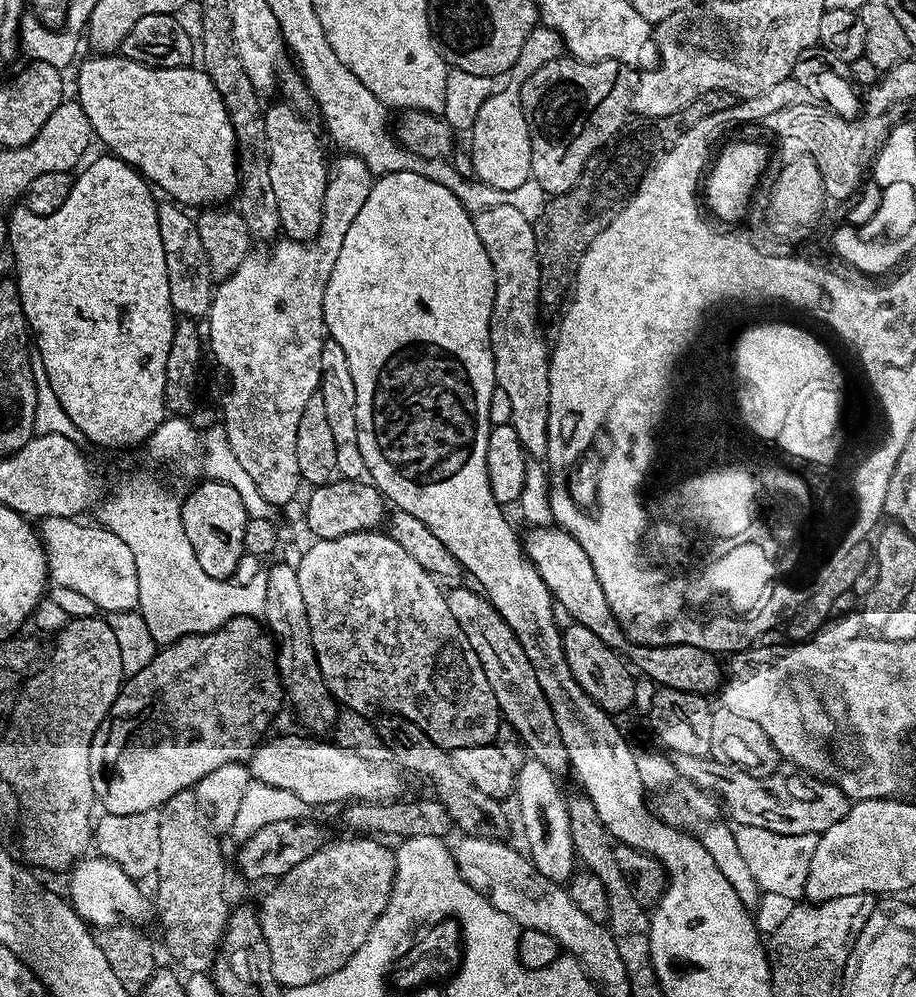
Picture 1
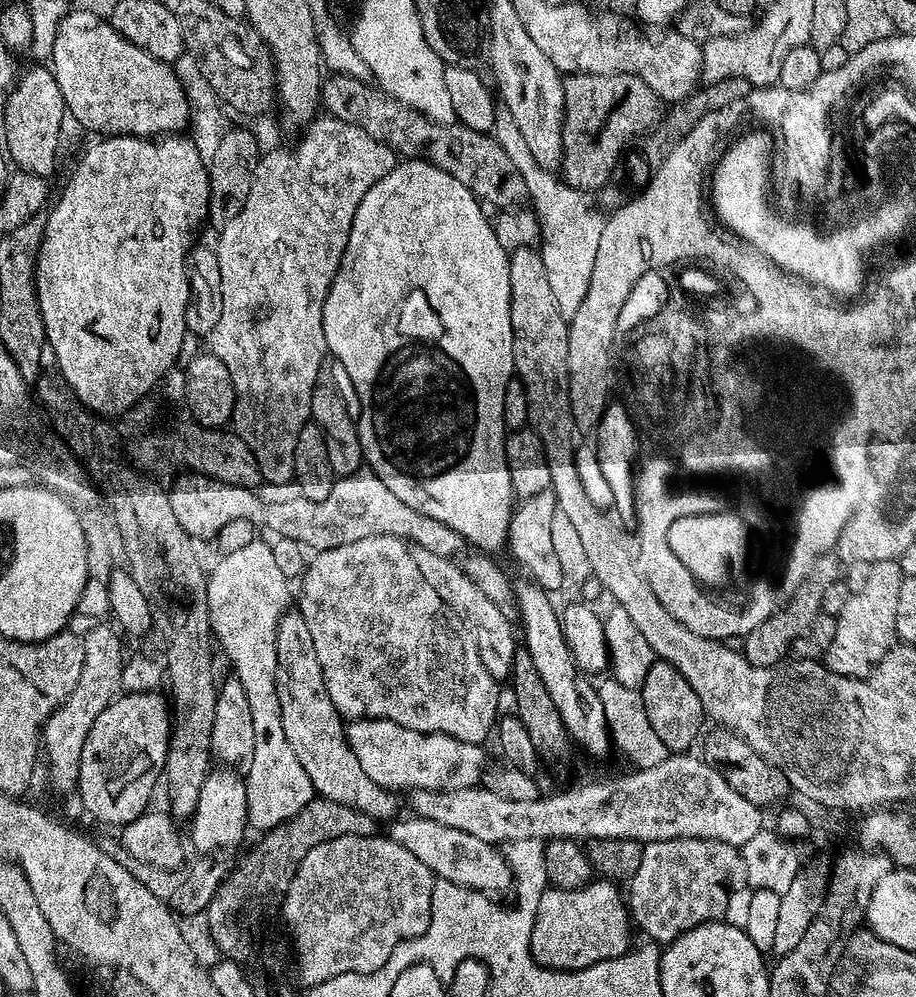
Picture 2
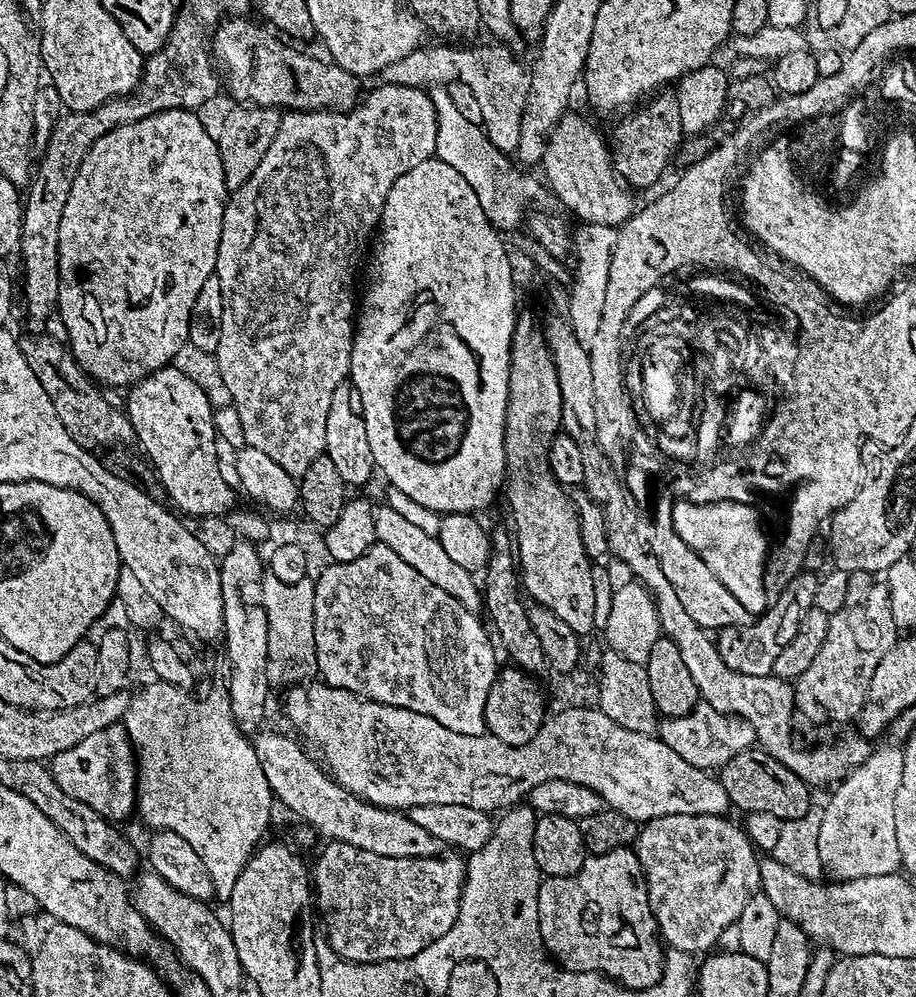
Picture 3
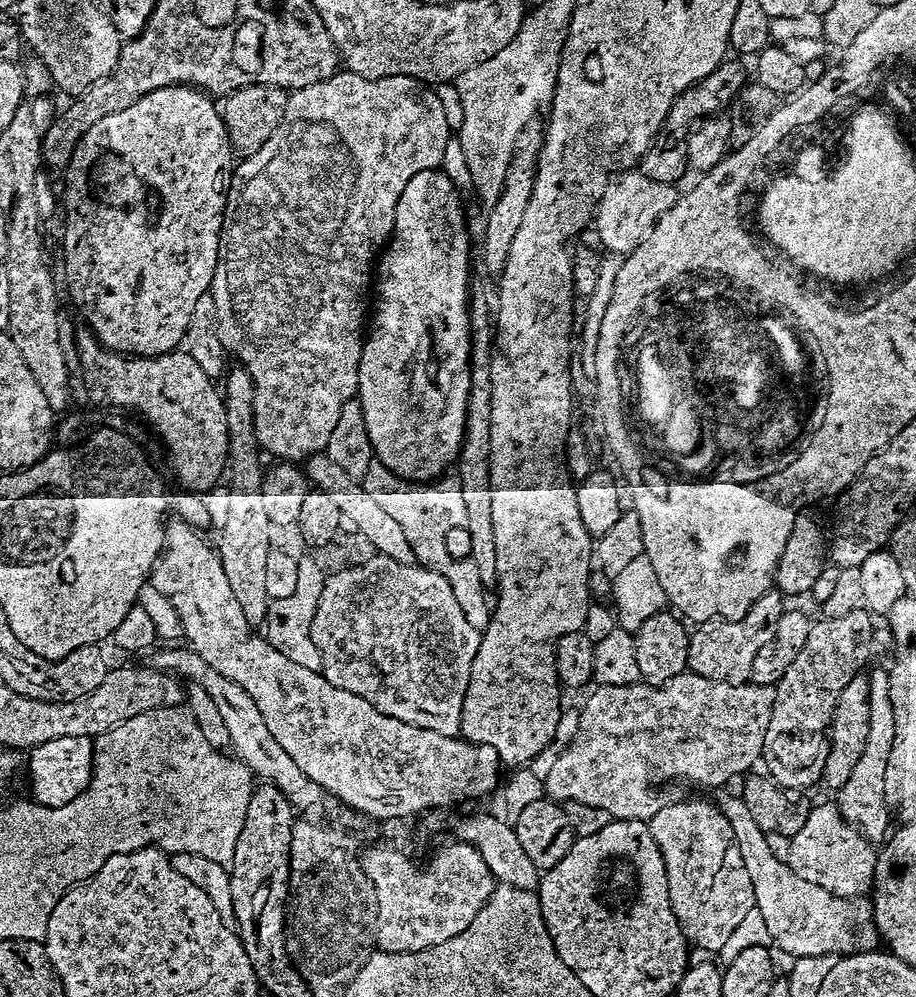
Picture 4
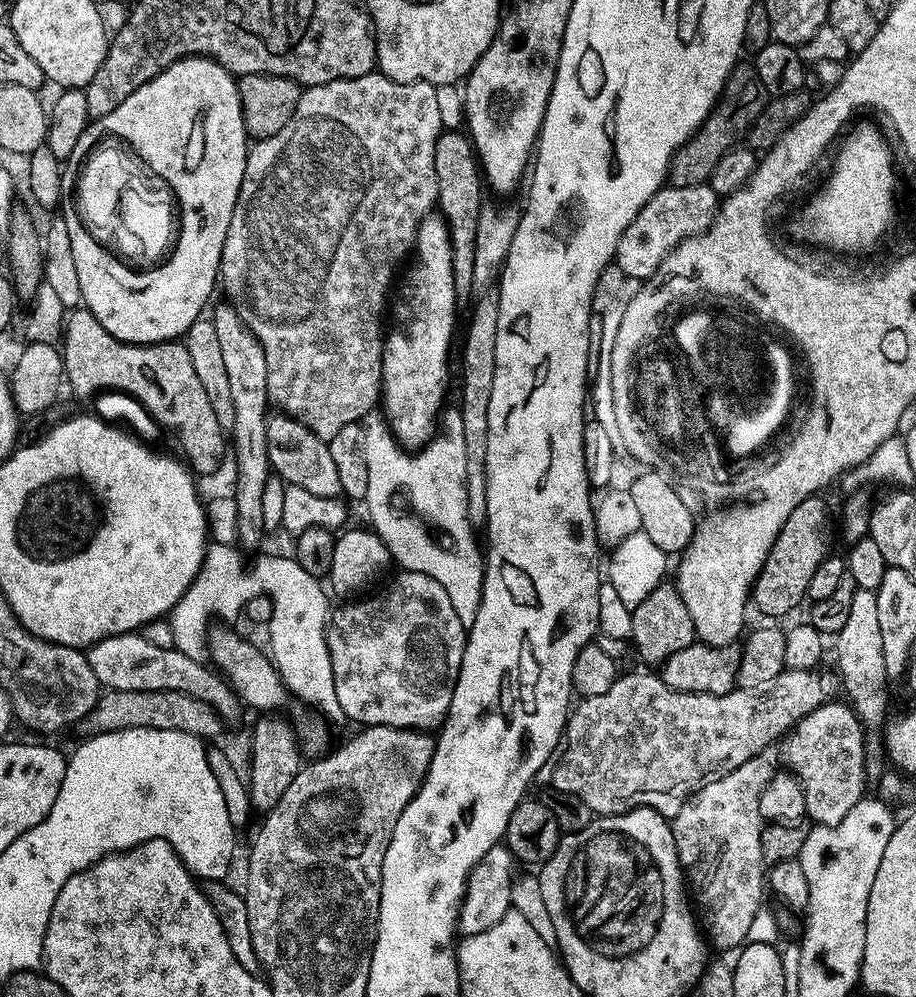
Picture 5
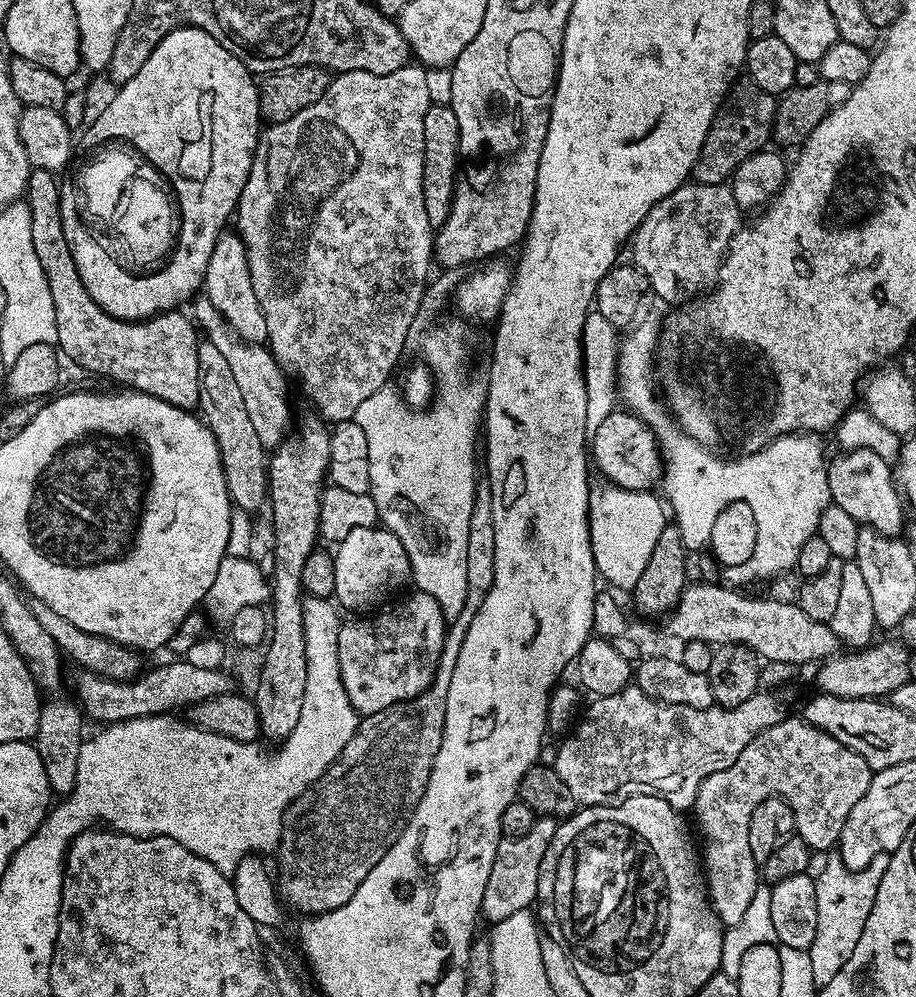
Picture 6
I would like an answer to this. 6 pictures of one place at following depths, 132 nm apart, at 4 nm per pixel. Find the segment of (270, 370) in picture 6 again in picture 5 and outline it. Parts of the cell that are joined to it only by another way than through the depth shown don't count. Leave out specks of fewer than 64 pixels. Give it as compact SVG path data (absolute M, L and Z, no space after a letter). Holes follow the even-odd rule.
M283 414L269 415L266 422L266 446L268 467L284 479L285 485L302 486L302 490L307 490L309 494L319 494L322 498L334 498L343 493L328 441L318 438L318 434L314 434L314 430L307 428L301 420Z

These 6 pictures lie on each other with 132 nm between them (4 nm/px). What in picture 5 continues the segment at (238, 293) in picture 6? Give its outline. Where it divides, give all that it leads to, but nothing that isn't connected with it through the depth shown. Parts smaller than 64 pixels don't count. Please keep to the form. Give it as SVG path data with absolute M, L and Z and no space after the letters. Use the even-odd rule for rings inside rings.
M231 303L211 313L214 330L222 349L226 365L226 378L230 382L230 398L234 402L234 426L230 429L230 448L236 451L236 492L234 505L237 508L236 536L248 548L256 548L264 536L264 495L268 492L268 447L266 446L266 422L270 415L268 383L266 382L266 354L258 338L242 322Z

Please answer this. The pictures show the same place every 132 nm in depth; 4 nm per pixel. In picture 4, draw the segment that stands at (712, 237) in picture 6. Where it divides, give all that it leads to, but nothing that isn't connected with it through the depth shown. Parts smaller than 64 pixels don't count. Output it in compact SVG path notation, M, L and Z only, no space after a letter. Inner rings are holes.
M624 170L617 176L620 177L615 177L600 193L594 209L594 229L607 253L627 254L645 240L663 212L676 204L678 192L673 185L654 182L654 178L646 178L639 170Z

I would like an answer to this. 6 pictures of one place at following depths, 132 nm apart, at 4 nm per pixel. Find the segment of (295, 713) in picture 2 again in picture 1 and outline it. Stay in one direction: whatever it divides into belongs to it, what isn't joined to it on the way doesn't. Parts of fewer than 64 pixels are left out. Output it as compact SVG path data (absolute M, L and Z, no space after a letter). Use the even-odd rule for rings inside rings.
M276 562L272 569L267 569L266 576L266 606L262 615L267 631L274 637L276 645L276 674L283 688L287 703L292 703L296 716L305 724L307 731L312 734L324 734L336 723L338 702L328 691L322 678L322 670L318 666L318 658L314 654L314 638L310 638L310 618L306 618L306 601L302 599L302 589L298 583L295 568Z

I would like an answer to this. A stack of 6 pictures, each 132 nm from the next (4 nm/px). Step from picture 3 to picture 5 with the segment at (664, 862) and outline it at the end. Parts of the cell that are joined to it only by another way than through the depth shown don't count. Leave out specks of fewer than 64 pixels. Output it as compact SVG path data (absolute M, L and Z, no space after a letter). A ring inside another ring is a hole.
M768 750L750 758L750 762L742 762L738 770L730 770L730 774L718 778L718 782L710 782L693 792L682 806L682 810L678 810L678 814L670 820L674 846L678 850L680 866L684 870L691 899L702 917L702 924L711 947L713 944L714 947L720 948L719 950L736 950L745 943L754 916L765 903L763 890L756 888L760 884L760 879L762 881L765 879L765 869L752 867L762 861L760 849L762 821L758 810L758 798L762 798L762 790L766 790L770 778L777 771L778 765L775 764L775 760L775 754L772 750Z

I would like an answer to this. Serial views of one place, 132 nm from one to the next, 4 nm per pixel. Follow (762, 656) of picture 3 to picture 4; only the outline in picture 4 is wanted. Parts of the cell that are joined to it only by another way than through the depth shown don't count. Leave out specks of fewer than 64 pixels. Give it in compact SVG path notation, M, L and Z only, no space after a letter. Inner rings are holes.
M769 590L758 598L758 602L747 611L740 620L718 620L699 625L697 632L688 637L687 671L698 674L702 678L721 680L727 684L739 684L747 681L752 674L752 663L758 650L773 640L777 630L777 622L786 610L785 599L781 593Z

